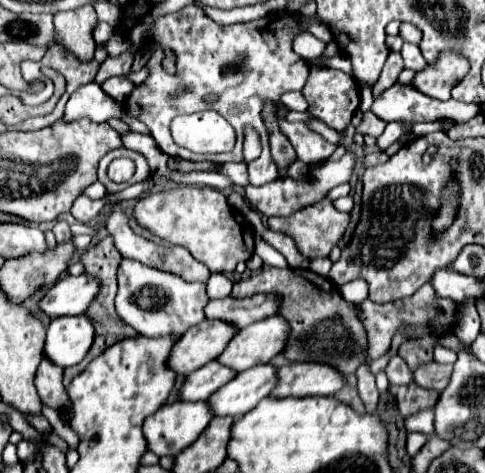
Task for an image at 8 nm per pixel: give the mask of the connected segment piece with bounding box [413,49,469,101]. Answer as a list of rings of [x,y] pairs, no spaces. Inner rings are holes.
[[[445,49],[433,65],[427,65],[415,75],[413,85],[433,99],[447,101],[451,97],[451,89],[467,75],[467,71],[467,57],[461,57],[461,53],[453,49]]]

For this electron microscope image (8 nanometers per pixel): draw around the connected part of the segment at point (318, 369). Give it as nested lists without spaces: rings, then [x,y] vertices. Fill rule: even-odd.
[[[289,363],[279,369],[279,385],[271,397],[333,395],[345,385],[345,375],[325,363]]]

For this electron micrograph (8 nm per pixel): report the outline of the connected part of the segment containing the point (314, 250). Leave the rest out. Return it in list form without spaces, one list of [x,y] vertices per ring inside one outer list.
[[[325,199],[319,205],[311,205],[309,209],[303,209],[301,213],[293,213],[293,217],[271,217],[271,219],[267,219],[267,225],[273,231],[285,231],[285,233],[289,233],[295,239],[297,249],[299,249],[299,253],[303,257],[317,259],[319,255],[321,257],[329,257],[331,249],[335,245],[339,245],[339,241],[345,235],[347,225],[349,225],[349,217],[351,217],[349,213],[337,211],[331,199]]]

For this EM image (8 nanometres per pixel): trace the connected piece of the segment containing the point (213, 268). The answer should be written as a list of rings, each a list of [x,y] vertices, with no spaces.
[[[185,185],[185,187],[175,187],[175,189],[165,189],[165,191],[149,193],[149,195],[141,197],[137,201],[137,205],[133,209],[133,217],[135,217],[135,221],[143,229],[151,231],[161,241],[185,247],[197,261],[201,261],[203,265],[207,265],[211,273],[233,273],[235,267],[237,267],[237,263],[239,261],[249,261],[251,255],[253,255],[253,251],[255,251],[253,227],[249,225],[249,221],[245,221],[245,217],[241,213],[237,213],[237,209],[233,209],[227,203],[225,193],[221,193],[219,189]]]

